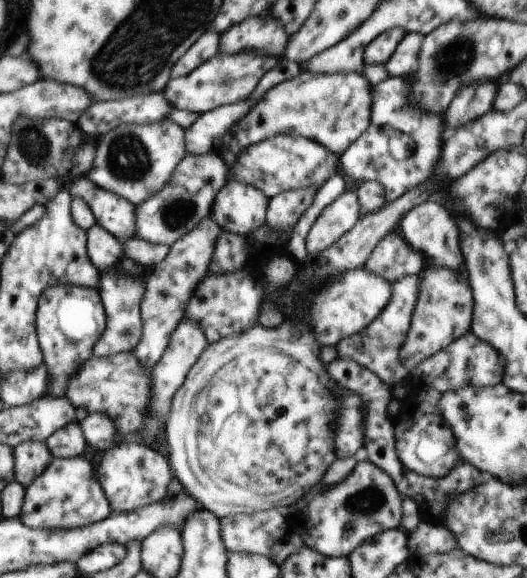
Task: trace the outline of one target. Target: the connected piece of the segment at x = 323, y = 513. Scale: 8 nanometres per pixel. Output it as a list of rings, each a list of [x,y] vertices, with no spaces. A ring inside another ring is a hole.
[[[364,456],[344,481],[328,489],[324,489],[322,481],[318,481],[318,485],[314,485],[302,500],[298,499],[296,503],[281,511],[302,536],[305,546],[326,557],[347,557],[366,539],[385,530],[401,529],[404,532],[400,527],[404,515],[401,494],[390,479],[390,475]],[[302,529],[306,529],[306,533]]]

